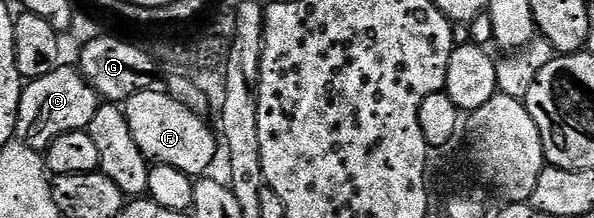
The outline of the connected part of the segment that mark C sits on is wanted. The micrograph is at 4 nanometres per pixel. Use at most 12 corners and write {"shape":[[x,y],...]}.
{"shape":[[81,68],[25,82],[16,137],[45,151],[90,128],[100,98]]}

